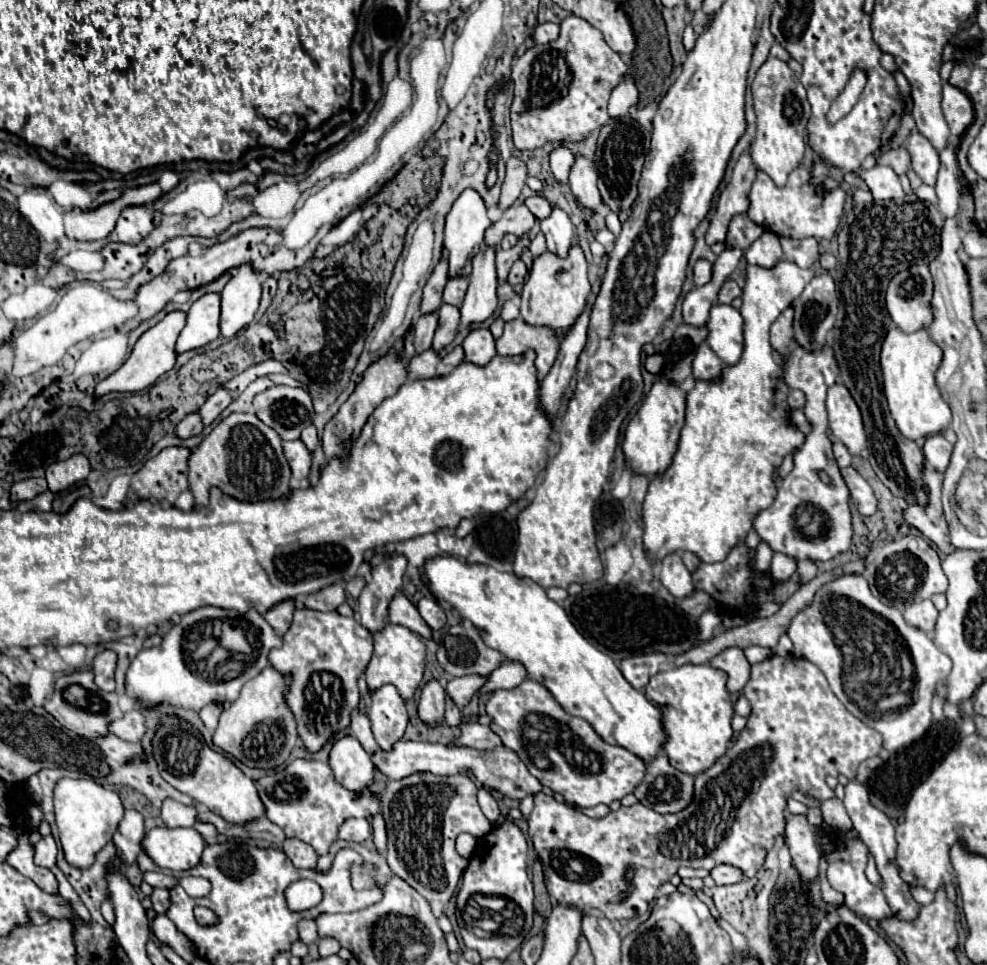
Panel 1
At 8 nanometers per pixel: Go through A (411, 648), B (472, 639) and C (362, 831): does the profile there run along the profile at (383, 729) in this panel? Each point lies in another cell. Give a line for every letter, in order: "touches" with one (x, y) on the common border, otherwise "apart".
A: touches (396, 689)
B: apart
C: apart

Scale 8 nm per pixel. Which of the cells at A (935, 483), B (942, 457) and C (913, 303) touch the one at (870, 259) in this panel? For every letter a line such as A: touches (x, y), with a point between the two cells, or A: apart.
A: touches (925, 486)
B: touches (922, 453)
C: touches (888, 284)

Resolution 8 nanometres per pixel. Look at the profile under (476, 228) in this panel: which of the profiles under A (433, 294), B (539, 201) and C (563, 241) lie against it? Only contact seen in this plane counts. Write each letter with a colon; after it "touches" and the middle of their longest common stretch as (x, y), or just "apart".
A: touches (448, 263)
B: apart
C: apart

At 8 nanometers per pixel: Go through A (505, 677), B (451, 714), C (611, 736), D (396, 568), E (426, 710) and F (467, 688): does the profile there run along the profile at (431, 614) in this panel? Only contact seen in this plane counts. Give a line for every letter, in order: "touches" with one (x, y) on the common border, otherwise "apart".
A: apart
B: apart
C: touches (435, 598)
D: apart
E: apart
F: apart

